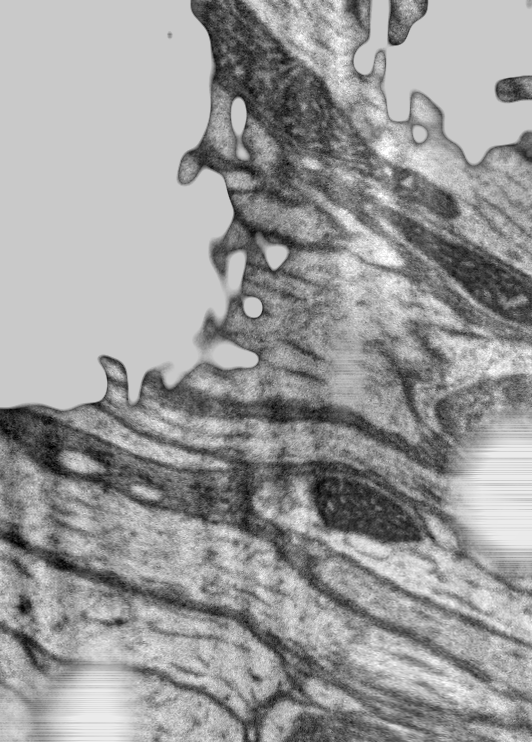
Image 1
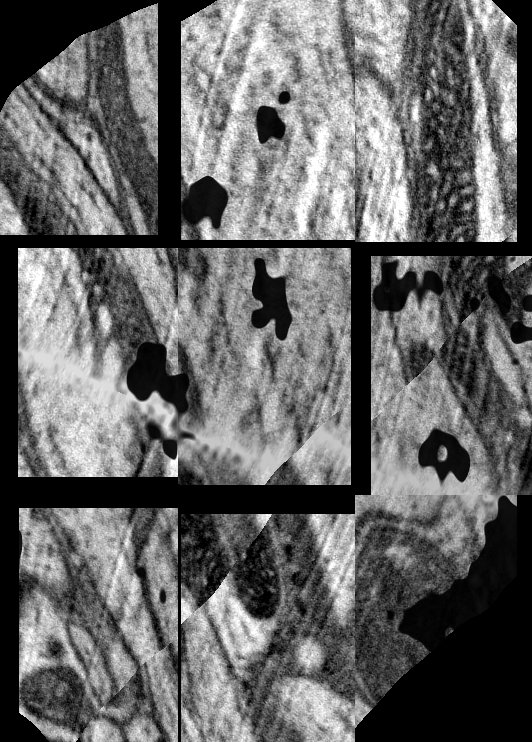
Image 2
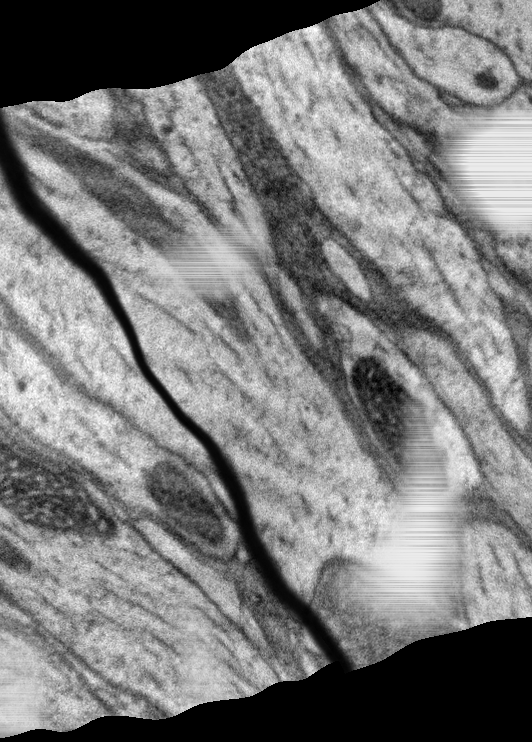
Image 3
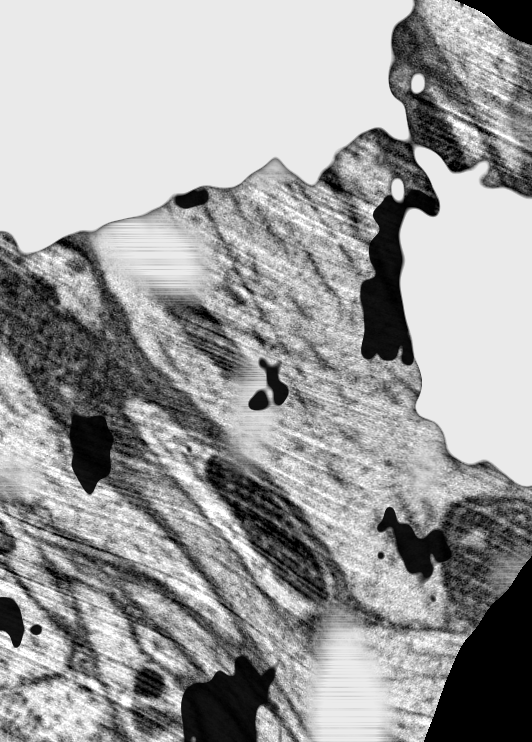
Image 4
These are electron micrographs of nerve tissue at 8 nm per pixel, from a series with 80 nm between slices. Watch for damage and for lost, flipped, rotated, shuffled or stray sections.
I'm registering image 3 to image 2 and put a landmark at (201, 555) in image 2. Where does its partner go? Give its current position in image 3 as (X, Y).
(392, 415)

